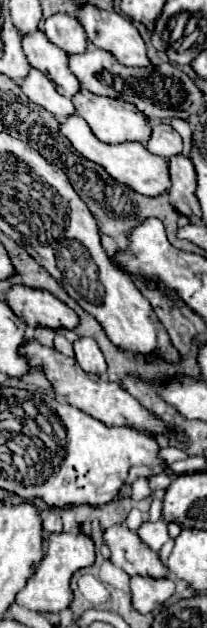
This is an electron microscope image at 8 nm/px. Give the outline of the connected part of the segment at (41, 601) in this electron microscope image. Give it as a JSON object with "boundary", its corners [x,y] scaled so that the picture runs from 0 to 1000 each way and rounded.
{"boundary":[[[290,847],[290,850],[242,850],[222,860],[213,873],[213,889],[135,920],[126,933],[77,946],[77,959],[135,971],[164,975],[290,975],[338,965],[348,959],[348,939],[338,939],[338,920],[357,911],[444,901],[454,898],[454,860],[425,850],[338,850],[338,847]]]}

